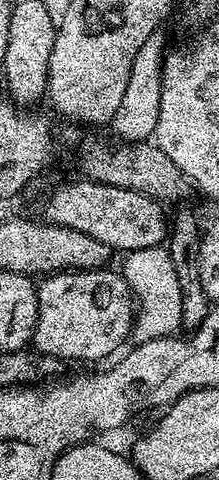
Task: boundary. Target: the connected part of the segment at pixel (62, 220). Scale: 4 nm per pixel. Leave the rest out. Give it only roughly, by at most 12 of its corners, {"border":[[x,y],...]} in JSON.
{"border":[[95,180],[67,184],[42,219],[116,253],[168,239],[164,205]]}

